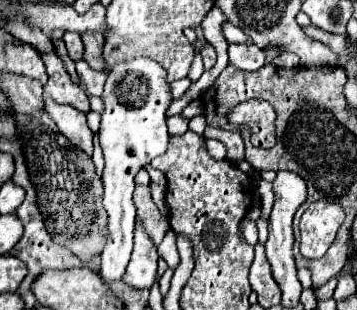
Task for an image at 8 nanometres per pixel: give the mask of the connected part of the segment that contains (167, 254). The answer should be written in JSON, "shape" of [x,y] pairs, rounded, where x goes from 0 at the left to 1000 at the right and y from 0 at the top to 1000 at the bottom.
{"shape":[[[482,739],[471,742],[457,777],[440,794],[440,810],[473,865],[487,871],[499,858],[504,829],[493,794],[493,752]]]}

